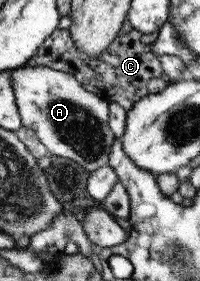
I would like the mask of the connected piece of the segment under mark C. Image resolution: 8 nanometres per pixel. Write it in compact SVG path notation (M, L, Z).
M56 28L49 37L44 39L36 55L28 58L25 67L43 66L53 68L55 71L62 71L78 79L82 89L98 95L98 98L105 100L108 104L116 103L128 111L142 97L147 94L146 84L152 78L163 79L158 58L150 51L150 44L144 45L140 41L140 31L131 28L128 33L120 33L112 39L112 43L102 51L102 55L86 57L84 53L76 55L74 43L68 35L69 29Z

